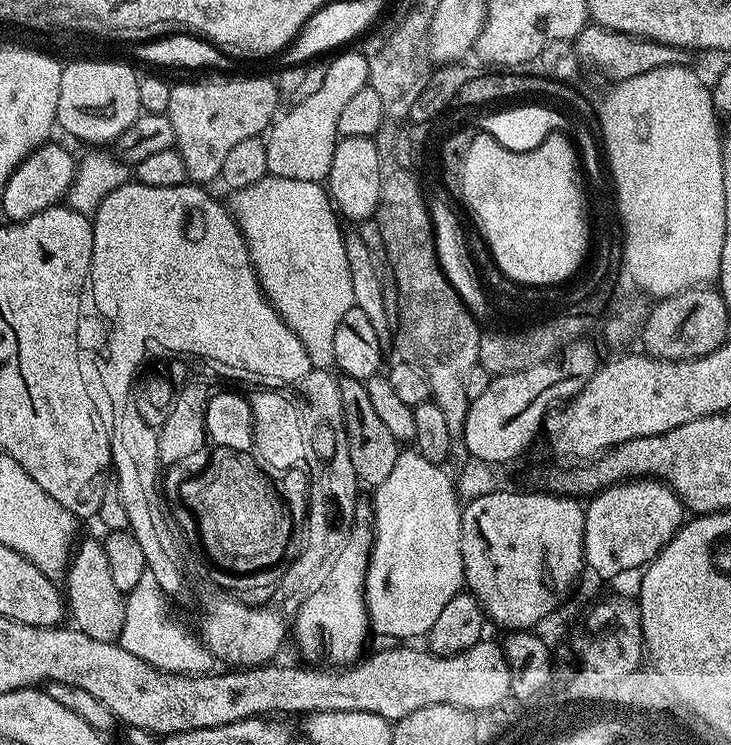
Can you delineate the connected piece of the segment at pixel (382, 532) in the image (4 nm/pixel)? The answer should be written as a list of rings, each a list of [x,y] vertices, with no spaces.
[[[401,450],[398,454],[398,462],[394,462],[394,470],[386,477],[386,482],[375,485],[376,497],[370,500],[372,506],[372,552],[368,558],[368,573],[364,582],[364,605],[368,611],[368,623],[371,631],[380,636],[393,636],[396,642],[412,642],[415,636],[427,637],[430,626],[434,626],[438,614],[442,614],[446,602],[454,598],[465,587],[464,563],[462,562],[462,530],[460,529],[460,514],[462,500],[457,495],[453,477],[444,473],[445,469],[439,464],[430,462],[425,456],[421,456],[415,450]]]

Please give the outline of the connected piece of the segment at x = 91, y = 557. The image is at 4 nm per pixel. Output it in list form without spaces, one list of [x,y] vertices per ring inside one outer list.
[[[84,540],[75,545],[66,569],[68,592],[66,588],[66,612],[71,623],[86,638],[95,638],[97,642],[117,643],[122,634],[126,619],[125,593],[114,586],[114,577],[110,574],[110,562],[106,562],[106,550],[97,540]]]

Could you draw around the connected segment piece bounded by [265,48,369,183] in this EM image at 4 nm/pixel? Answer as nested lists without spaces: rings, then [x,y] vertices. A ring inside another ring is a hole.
[[[350,48],[334,57],[317,90],[312,93],[309,91],[302,98],[304,100],[285,115],[279,115],[269,127],[265,141],[269,175],[316,183],[327,179],[336,143],[340,139],[337,130],[339,115],[351,96],[369,85],[368,62],[359,49]]]

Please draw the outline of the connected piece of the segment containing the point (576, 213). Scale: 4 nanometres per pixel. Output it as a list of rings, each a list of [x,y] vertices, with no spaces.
[[[486,130],[470,139],[462,171],[461,197],[472,211],[472,220],[480,227],[496,264],[509,281],[521,286],[550,284],[557,286],[561,276],[567,276],[584,248],[584,223],[580,215],[579,185],[576,183],[575,163],[578,149],[564,134],[548,136],[537,148],[515,152],[502,146]]]

